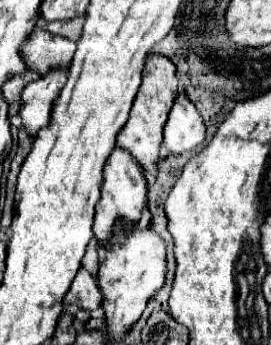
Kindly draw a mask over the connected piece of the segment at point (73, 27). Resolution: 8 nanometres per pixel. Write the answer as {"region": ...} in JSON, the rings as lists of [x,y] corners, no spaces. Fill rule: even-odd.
{"region":[[[76,16],[72,20],[64,20],[64,22],[44,22],[42,18],[38,20],[38,26],[52,32],[52,34],[60,34],[72,42],[76,42],[82,36],[82,26],[84,26],[84,16]]]}

